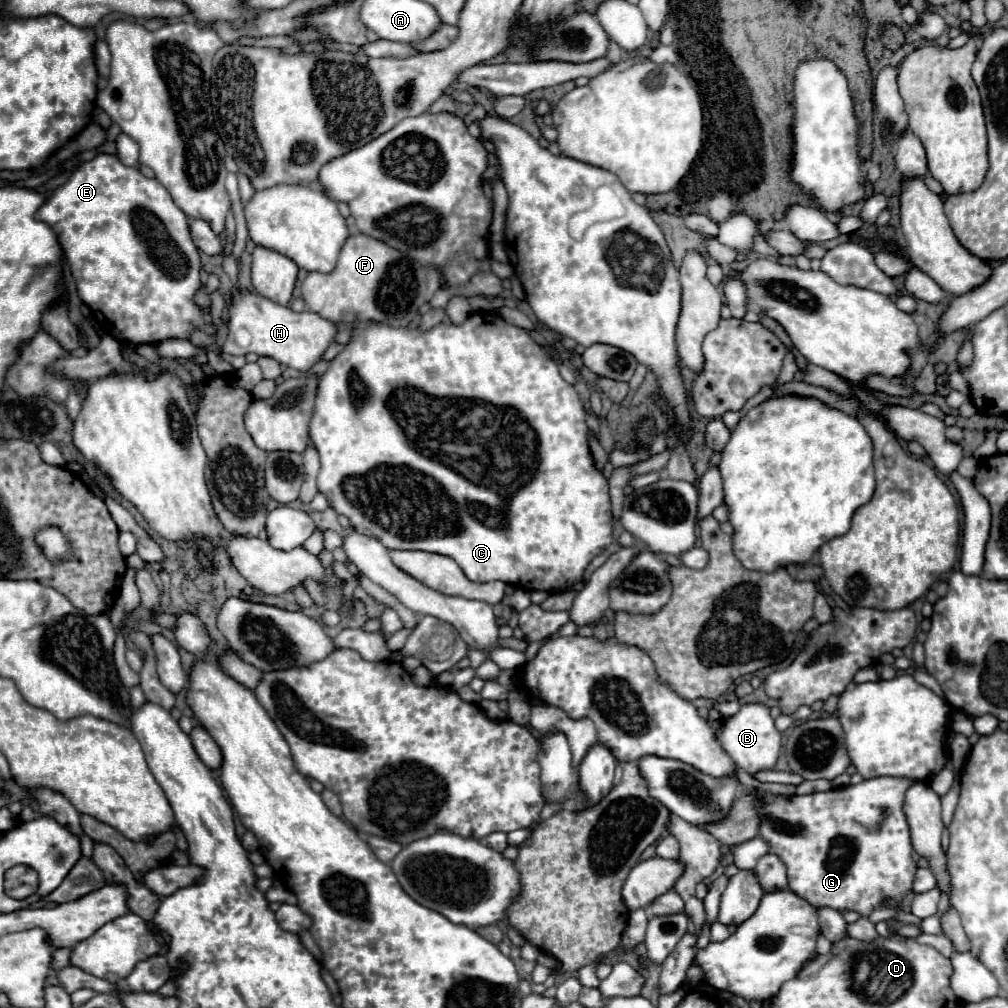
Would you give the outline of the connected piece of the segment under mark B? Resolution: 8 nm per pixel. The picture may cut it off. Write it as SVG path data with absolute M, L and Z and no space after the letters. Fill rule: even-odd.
M760 703L742 705L742 709L736 715L732 715L730 719L724 721L724 727L722 727L722 733L718 739L724 747L724 751L736 761L736 765L742 767L744 771L748 771L750 775L754 775L758 771L774 769L778 755L780 755L780 747L782 747L782 735L776 729L774 719L768 713L768 707L760 705Z

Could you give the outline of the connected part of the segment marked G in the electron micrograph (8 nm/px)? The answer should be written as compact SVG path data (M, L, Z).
M874 777L858 785L810 795L784 797L774 793L758 793L756 805L760 837L768 843L770 853L774 853L788 867L788 889L806 899L814 909L830 907L840 913L856 911L862 917L868 917L874 909L890 907L890 901L902 905L904 897L912 893L912 879L918 869L910 855L910 831L902 811L904 793L910 785L910 779Z

